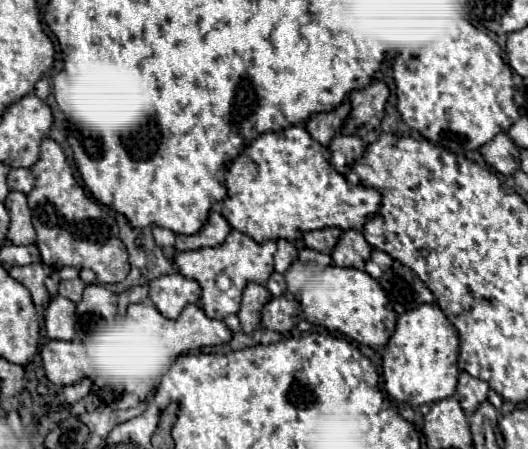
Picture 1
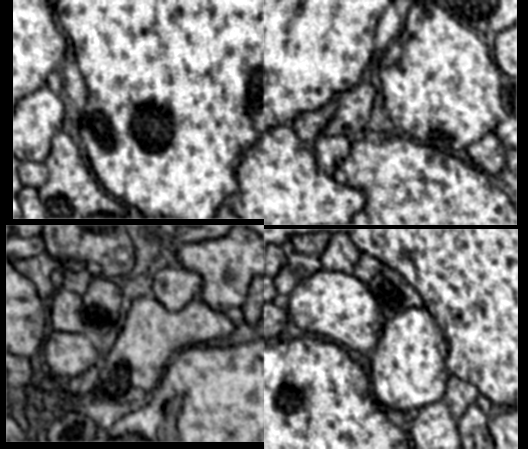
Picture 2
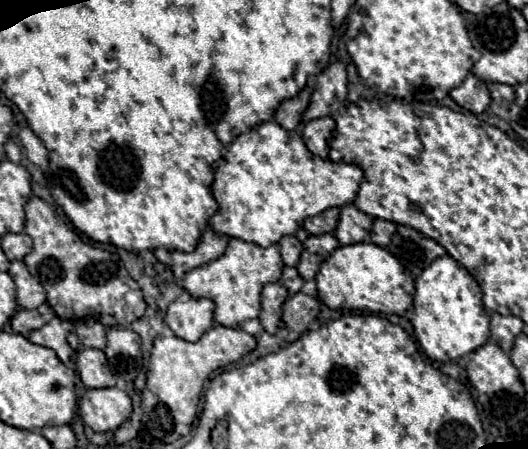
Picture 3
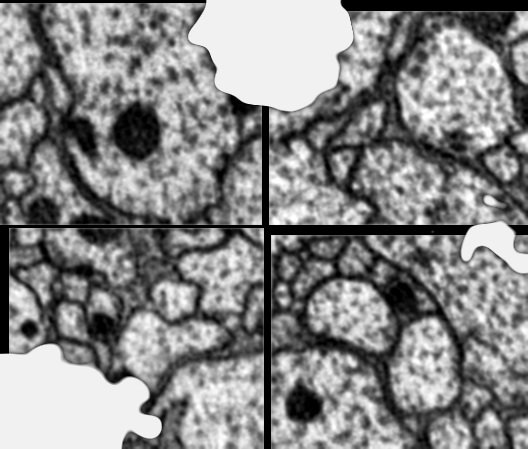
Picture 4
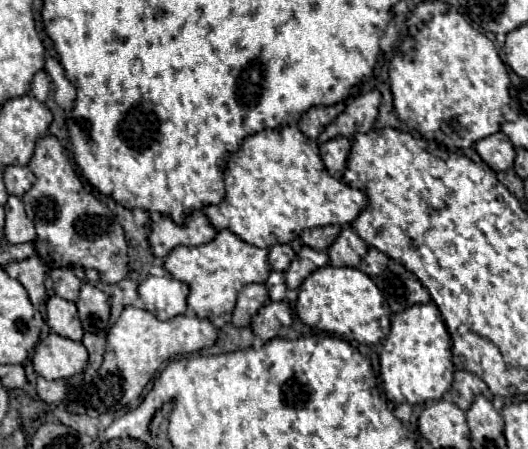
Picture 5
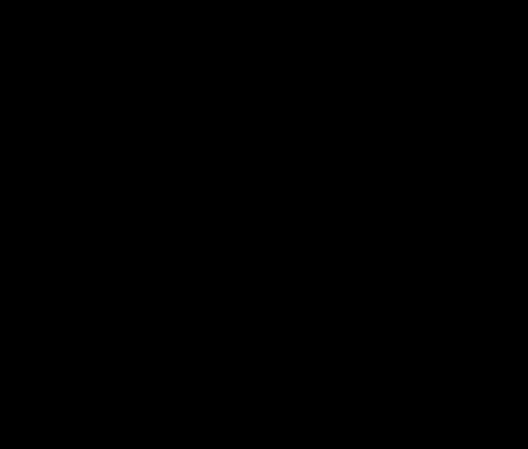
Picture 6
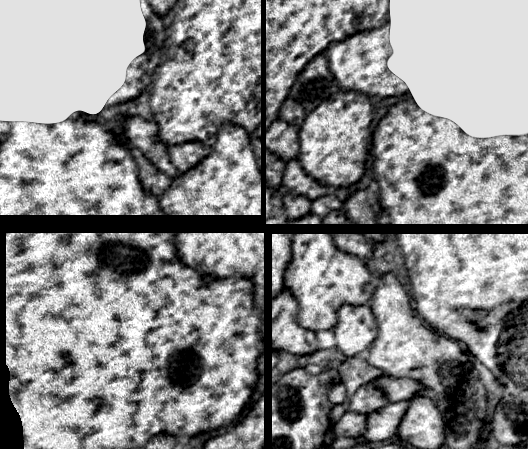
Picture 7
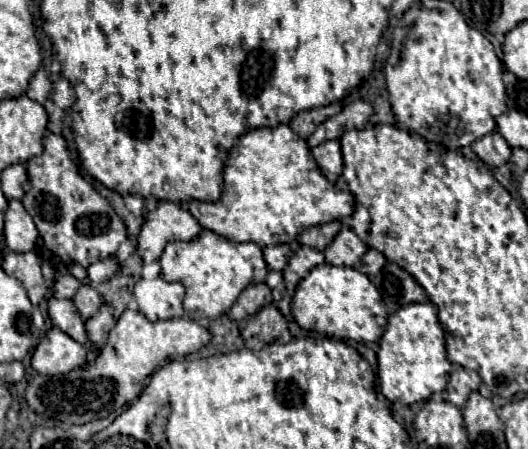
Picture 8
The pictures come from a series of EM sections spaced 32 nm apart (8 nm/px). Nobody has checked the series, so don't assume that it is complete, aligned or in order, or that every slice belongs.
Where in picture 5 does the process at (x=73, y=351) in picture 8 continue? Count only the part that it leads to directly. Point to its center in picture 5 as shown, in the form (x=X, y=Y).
(x=56, y=358)

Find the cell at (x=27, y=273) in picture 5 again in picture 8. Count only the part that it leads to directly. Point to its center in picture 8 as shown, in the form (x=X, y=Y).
(x=26, y=267)

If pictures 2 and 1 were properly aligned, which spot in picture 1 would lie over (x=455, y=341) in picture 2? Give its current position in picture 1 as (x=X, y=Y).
(x=465, y=337)

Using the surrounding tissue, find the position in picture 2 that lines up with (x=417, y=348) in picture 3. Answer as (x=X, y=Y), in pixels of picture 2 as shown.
(x=369, y=388)

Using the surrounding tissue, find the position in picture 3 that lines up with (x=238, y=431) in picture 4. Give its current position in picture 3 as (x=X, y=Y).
(x=285, y=430)

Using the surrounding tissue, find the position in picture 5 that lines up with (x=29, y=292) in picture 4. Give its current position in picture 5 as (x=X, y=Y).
(x=21, y=289)

